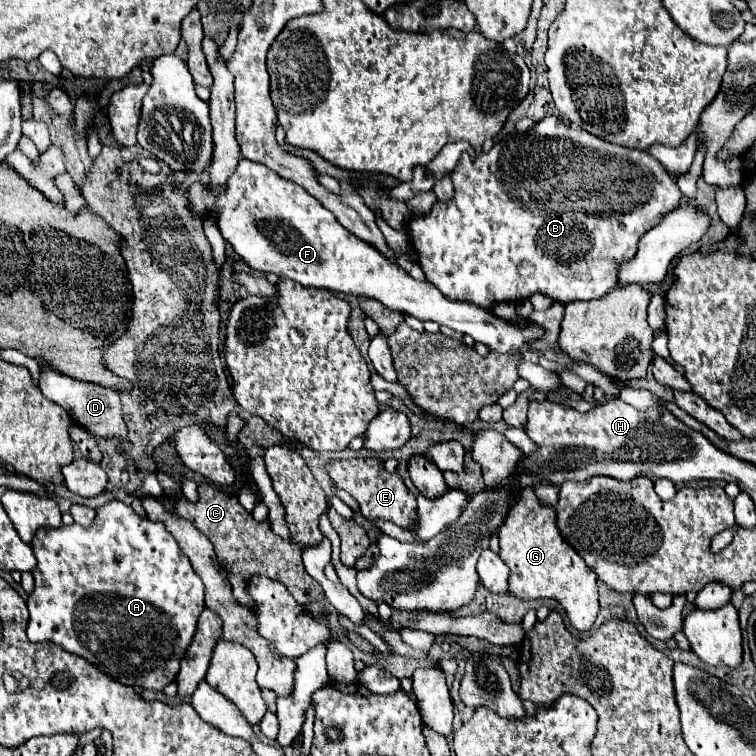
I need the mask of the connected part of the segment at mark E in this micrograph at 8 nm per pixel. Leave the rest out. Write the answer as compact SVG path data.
M354 457L354 459L332 459L326 465L330 479L344 491L348 491L360 505L360 511L366 519L382 519L396 523L402 529L410 529L416 523L416 497L404 485L396 473L386 473L382 459L378 457Z

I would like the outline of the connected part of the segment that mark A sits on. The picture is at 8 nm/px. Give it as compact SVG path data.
M110 501L96 511L90 527L78 523L56 529L42 527L30 545L38 559L32 571L34 591L26 601L30 611L26 633L32 643L50 641L68 653L84 657L124 685L164 689L178 675L180 659L192 641L198 615L206 605L202 581L162 523L136 515L122 501Z

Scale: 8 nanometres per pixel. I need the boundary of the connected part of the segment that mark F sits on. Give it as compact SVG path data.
M240 157L238 169L230 177L228 193L216 197L206 193L202 183L194 183L188 199L194 215L202 217L208 211L218 211L218 229L222 231L222 237L256 271L276 273L282 279L300 283L302 287L318 287L334 293L376 299L392 311L412 315L420 321L436 321L444 327L470 335L474 341L480 341L492 351L504 355L514 355L522 345L532 343L534 337L542 337L542 329L526 323L526 319L500 319L488 309L480 309L470 303L454 303L434 285L412 279L376 247L344 229L338 219L334 219L334 215L308 191L282 179L262 163Z

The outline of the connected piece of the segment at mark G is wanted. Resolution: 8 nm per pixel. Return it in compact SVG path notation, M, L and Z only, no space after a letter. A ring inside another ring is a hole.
M518 487L512 495L510 511L498 527L500 557L510 569L508 591L522 599L552 597L562 603L570 623L578 631L588 631L598 615L598 577L584 559L568 545L556 525L556 509L538 501L534 489Z

